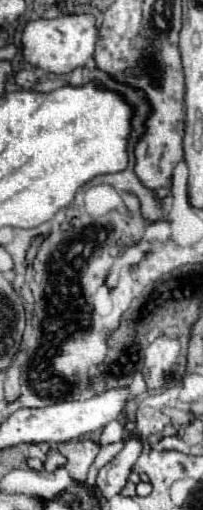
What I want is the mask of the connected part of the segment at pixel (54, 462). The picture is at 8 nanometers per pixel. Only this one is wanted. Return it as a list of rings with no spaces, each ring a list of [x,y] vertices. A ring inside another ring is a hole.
[[[50,449],[48,453],[46,453],[46,461],[44,461],[44,471],[48,471],[48,473],[52,473],[52,471],[56,471],[58,467],[62,467],[66,463],[66,457],[58,451],[58,449]]]

